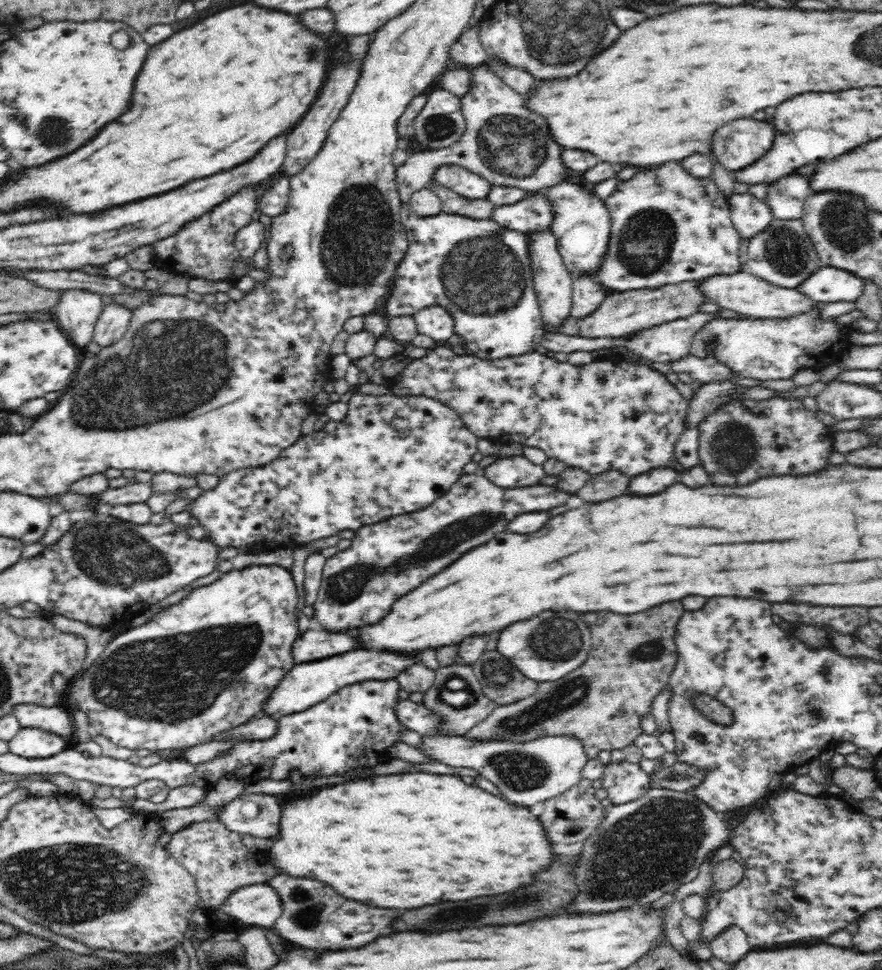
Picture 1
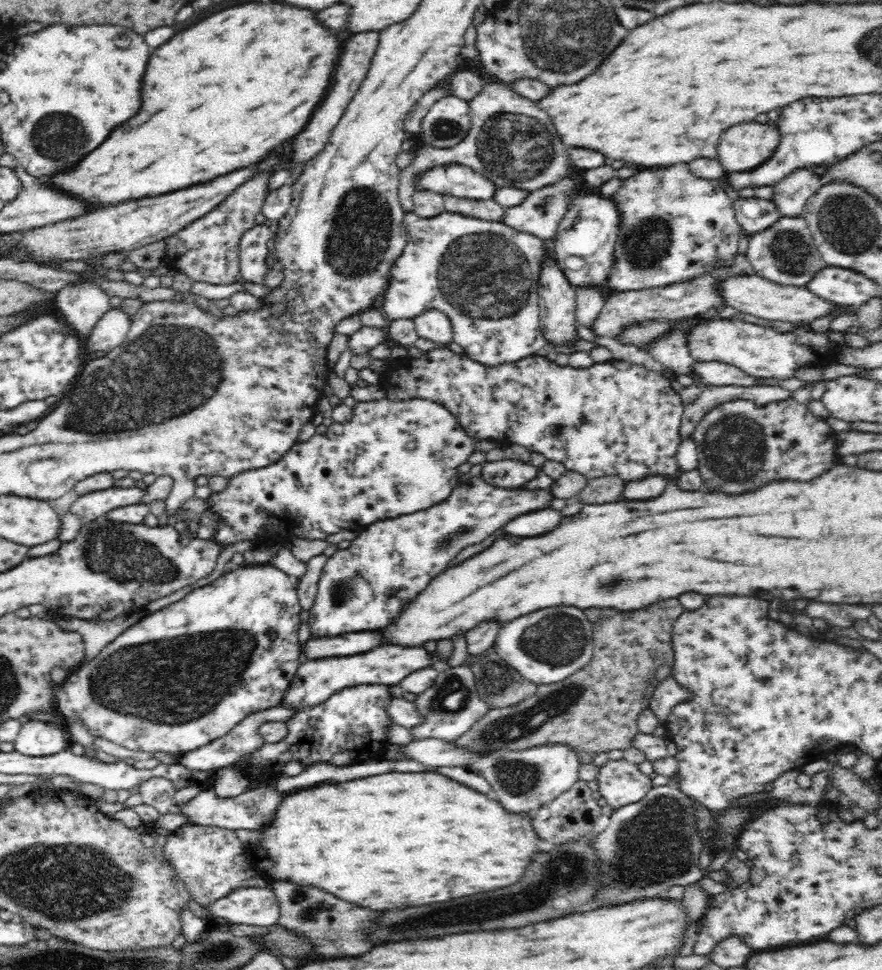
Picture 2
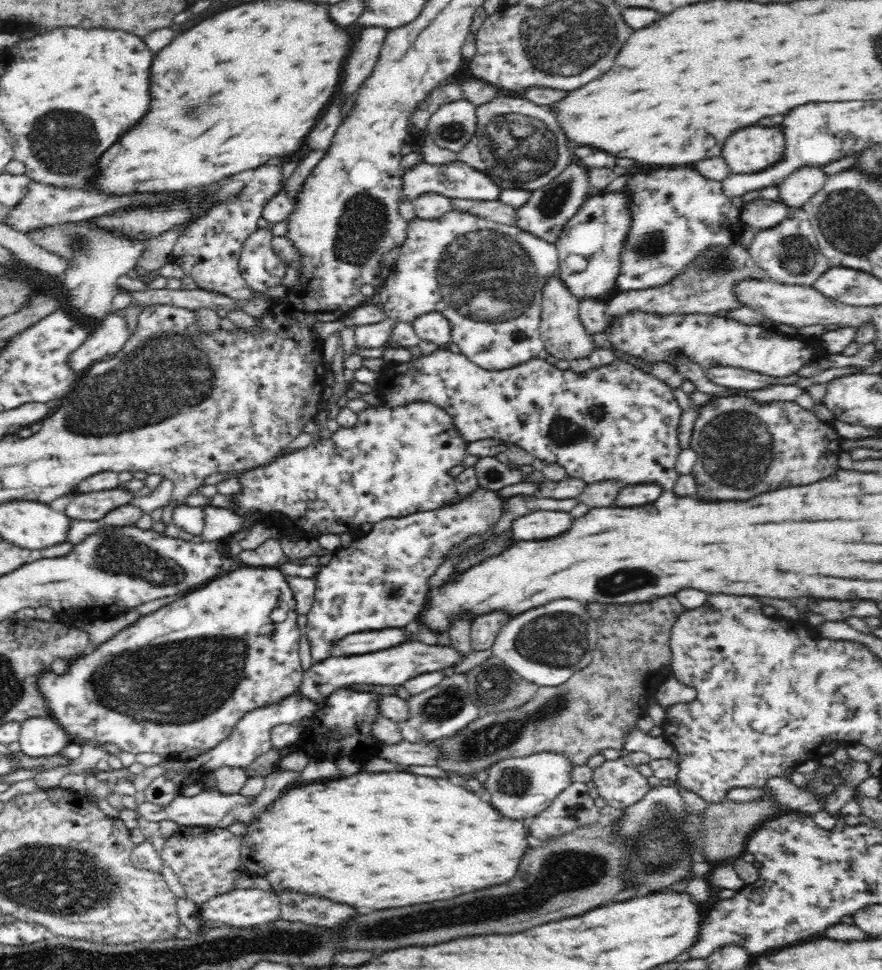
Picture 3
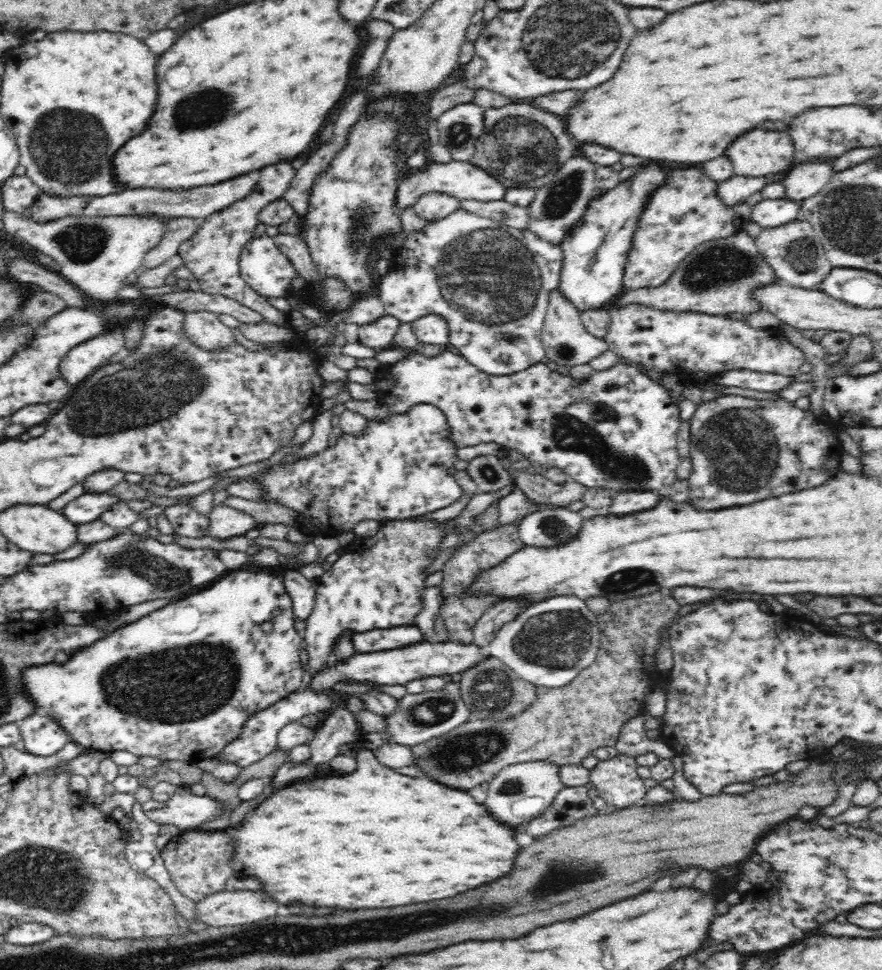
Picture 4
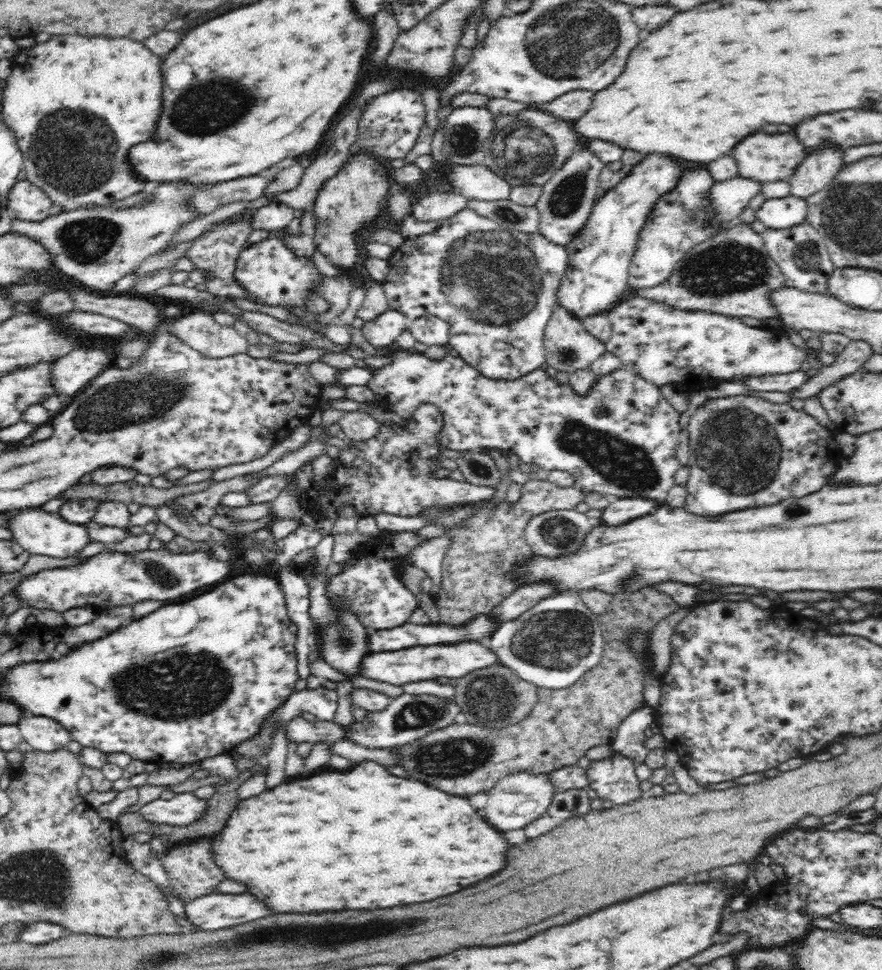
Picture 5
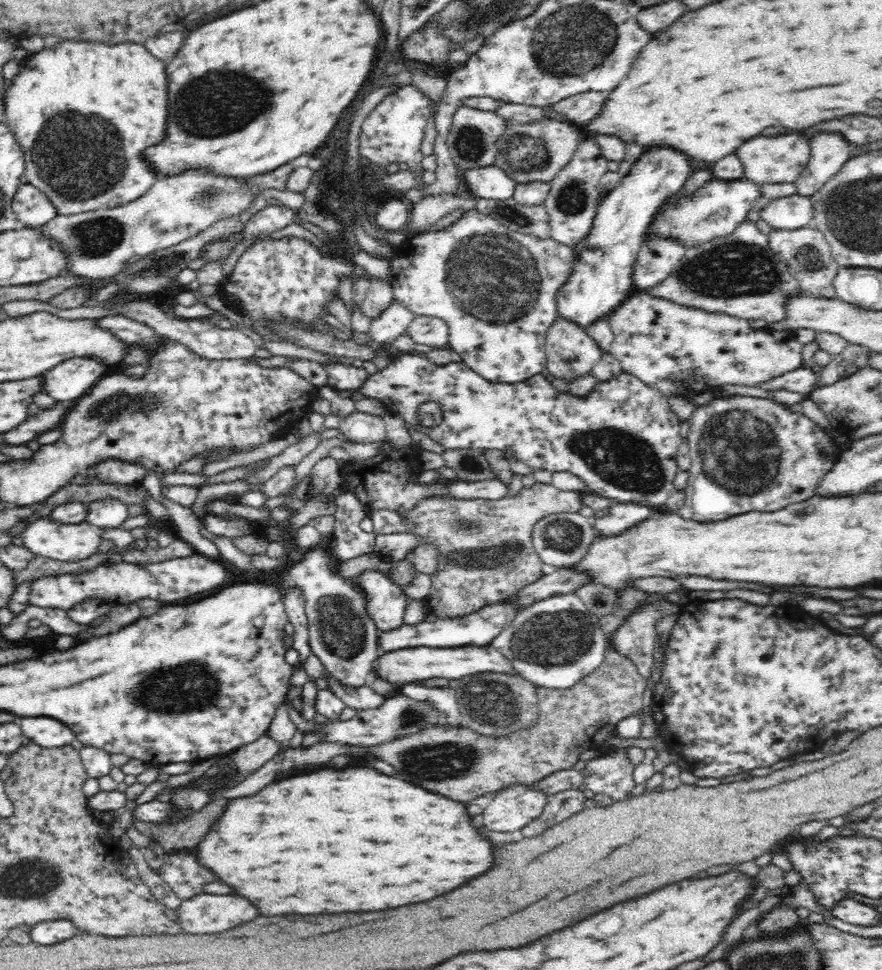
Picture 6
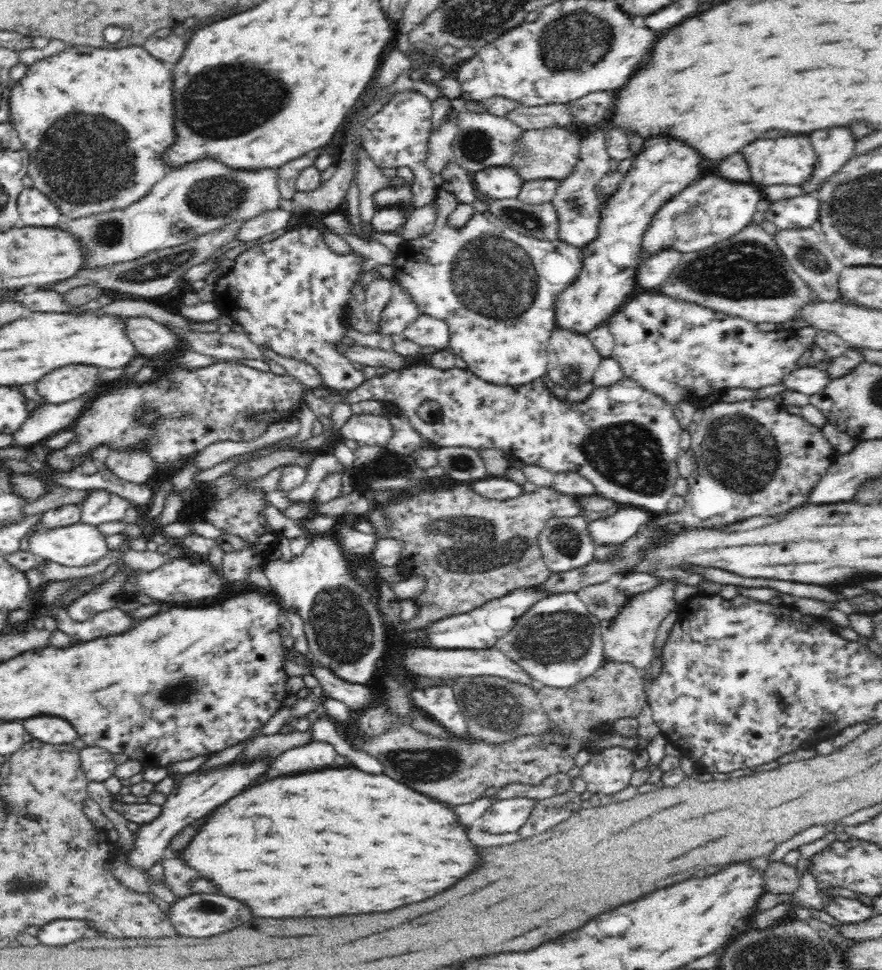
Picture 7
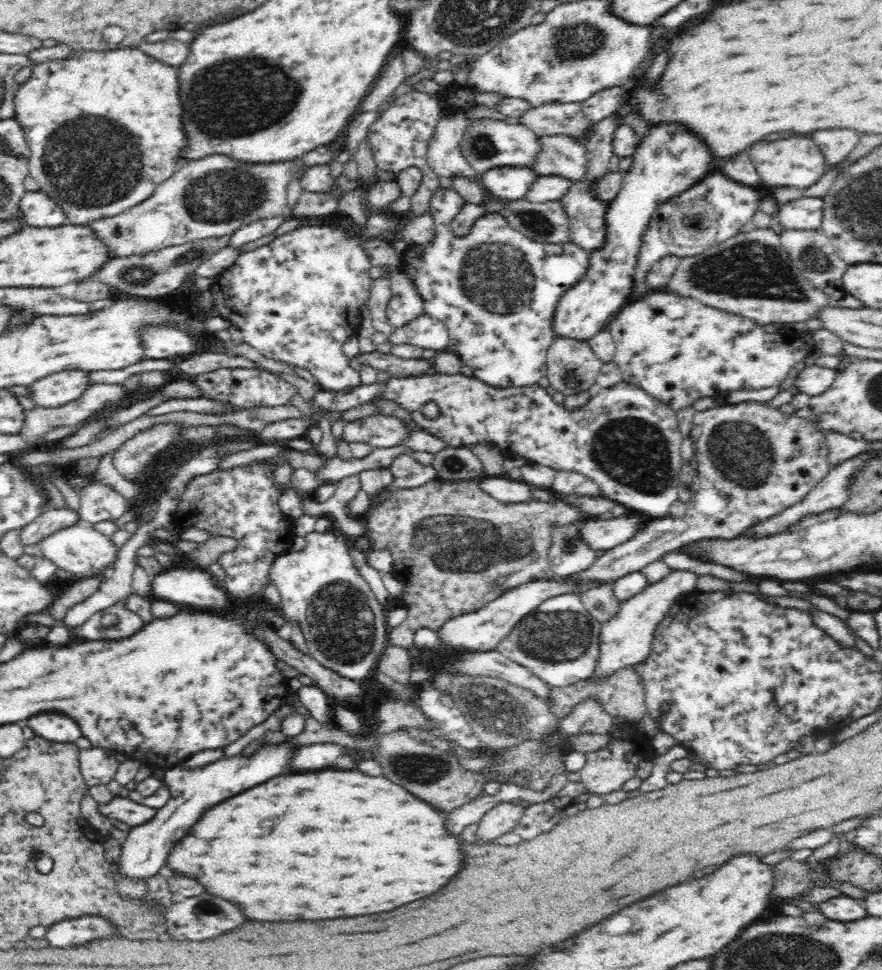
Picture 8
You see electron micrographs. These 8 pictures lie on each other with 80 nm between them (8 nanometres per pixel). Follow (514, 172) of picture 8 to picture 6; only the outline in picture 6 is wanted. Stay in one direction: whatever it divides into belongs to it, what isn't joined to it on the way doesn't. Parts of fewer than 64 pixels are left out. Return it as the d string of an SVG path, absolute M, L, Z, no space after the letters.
M500 166L464 170L469 194L478 198L502 200L513 196L516 182Z

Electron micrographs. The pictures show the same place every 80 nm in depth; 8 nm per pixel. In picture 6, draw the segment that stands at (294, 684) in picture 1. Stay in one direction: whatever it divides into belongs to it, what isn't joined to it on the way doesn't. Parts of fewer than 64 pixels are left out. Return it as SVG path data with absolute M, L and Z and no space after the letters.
M462 646L462 648L404 648L396 652L388 652L378 658L376 674L399 687L406 682L415 680L430 680L430 678L447 678L458 680L465 676L472 676L479 672L496 672L496 674L520 675L513 667L509 658L504 657L497 649L490 646Z

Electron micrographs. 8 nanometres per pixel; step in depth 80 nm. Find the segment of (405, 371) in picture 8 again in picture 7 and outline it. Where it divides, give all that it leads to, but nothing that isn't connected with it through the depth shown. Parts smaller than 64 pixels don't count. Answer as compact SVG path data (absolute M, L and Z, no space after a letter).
M340 344L339 351L348 357L352 362L359 362L363 366L386 366L391 371L401 371L413 363L412 358L403 357L393 350L384 351L377 348L365 347L362 345L344 347Z

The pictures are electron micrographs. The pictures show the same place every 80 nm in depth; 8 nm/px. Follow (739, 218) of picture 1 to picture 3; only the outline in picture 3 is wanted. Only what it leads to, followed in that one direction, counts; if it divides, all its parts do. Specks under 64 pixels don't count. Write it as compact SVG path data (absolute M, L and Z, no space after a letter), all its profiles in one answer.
M760 197L745 204L741 219L744 224L750 224L754 228L764 230L778 226L780 222L794 214L795 211L792 210L791 206L782 201L766 200Z

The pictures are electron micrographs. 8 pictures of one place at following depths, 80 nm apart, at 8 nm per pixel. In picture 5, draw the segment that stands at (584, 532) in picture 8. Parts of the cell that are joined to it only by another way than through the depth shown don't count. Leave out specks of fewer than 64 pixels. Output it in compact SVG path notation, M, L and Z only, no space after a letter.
M620 498L604 510L604 516L600 518L600 522L606 526L620 526L620 524L626 524L634 518L648 516L648 514L656 512L656 508L658 508L658 504L654 500Z

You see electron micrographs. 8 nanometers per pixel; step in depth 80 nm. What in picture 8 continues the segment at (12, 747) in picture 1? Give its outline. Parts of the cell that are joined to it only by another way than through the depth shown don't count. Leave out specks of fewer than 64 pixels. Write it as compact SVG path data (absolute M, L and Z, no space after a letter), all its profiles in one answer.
M57 711L32 716L27 724L35 735L58 743L76 742L83 736L80 725L72 717Z

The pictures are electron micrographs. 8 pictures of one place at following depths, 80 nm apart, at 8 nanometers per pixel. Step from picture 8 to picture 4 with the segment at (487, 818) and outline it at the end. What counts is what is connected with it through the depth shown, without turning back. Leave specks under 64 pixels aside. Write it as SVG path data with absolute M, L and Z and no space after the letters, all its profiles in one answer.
M528 761L500 769L486 786L486 808L496 816L496 820L514 828L534 820L552 804L558 792L565 787L558 777L558 770L558 765L552 765L548 761Z

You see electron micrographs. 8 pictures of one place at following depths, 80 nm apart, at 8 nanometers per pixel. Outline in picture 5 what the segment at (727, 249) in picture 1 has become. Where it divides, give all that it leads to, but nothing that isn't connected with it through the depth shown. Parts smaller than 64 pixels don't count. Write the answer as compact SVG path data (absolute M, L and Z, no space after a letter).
M698 168L698 170L684 172L684 176L680 178L676 188L661 196L661 199L652 209L651 215L648 217L642 232L640 232L636 252L629 266L629 285L632 290L634 290L634 288L652 288L653 286L662 284L665 280L670 278L672 271L675 270L675 266L679 263L679 260L687 254L690 248L719 234L719 232L713 232L712 227L708 225L708 215L706 215L707 208L704 208L704 206L708 204L708 199L706 199L708 198L708 194L710 194L708 190L712 188L712 184L714 183L715 180L712 179L712 176L707 172L706 168L704 168L704 170Z

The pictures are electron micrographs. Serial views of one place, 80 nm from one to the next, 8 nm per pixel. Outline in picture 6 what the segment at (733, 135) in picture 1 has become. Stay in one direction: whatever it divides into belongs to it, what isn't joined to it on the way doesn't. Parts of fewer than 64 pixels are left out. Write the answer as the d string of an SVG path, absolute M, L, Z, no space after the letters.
M788 134L788 136L776 136L776 138L756 136L744 142L736 150L736 154L744 164L744 178L748 181L758 185L795 183L810 160L810 146L808 146L808 140L800 134Z

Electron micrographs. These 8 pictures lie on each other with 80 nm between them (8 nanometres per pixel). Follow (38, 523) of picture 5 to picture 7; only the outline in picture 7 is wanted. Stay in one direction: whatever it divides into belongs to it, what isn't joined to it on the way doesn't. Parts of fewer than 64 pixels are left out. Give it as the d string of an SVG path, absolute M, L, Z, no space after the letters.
M82 522L69 527L36 531L28 542L29 550L38 559L64 566L88 566L110 552L104 535L97 527Z

